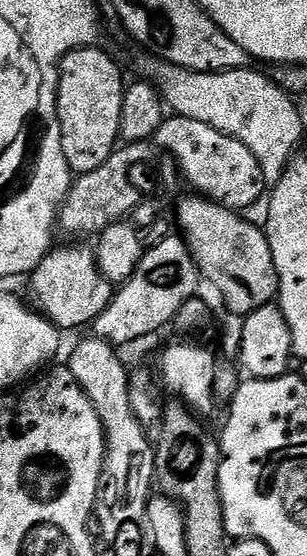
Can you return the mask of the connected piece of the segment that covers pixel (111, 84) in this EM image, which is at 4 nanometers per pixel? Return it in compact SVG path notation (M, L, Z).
M99 46L76 48L70 52L59 66L59 98L55 105L59 111L61 122L61 150L65 150L65 162L72 173L82 174L97 170L115 153L121 137L121 106L123 105L123 72L119 64L107 52L102 52Z

